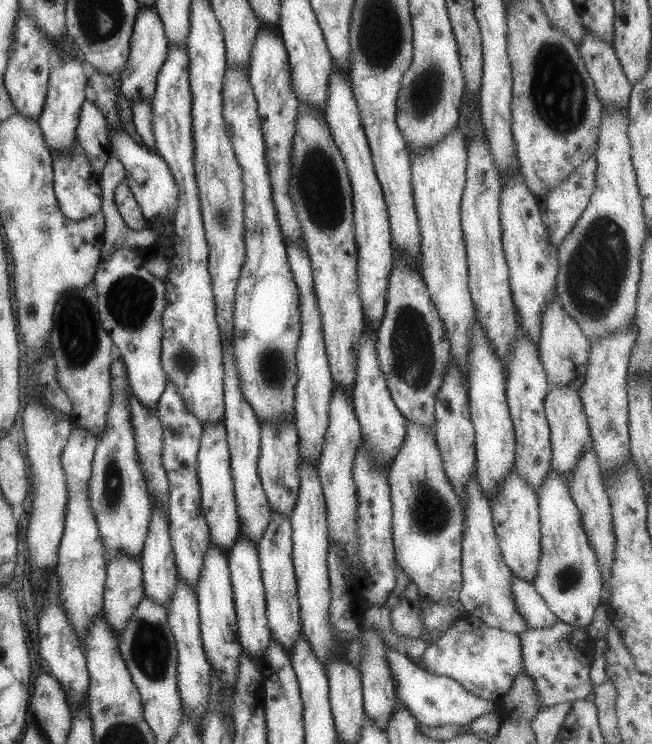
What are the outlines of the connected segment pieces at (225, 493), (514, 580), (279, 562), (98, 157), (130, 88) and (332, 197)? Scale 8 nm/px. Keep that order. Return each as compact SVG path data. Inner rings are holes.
M223 418L213 424L202 425L202 432L197 452L197 482L201 492L201 510L207 526L209 526L209 541L226 553L235 544L238 534L237 504L233 492L233 478L231 478L231 456L225 437L225 424Z
M511 572L511 586L509 586L516 611L523 616L527 629L547 628L558 620L545 605L543 598L537 594L533 582L527 582Z
M270 512L269 522L261 540L257 542L261 582L265 586L265 619L271 630L271 639L275 640L285 652L293 646L300 630L299 602L297 599L297 578L291 557L291 522L289 516L283 518L275 512Z
M87 99L81 104L75 134L91 171L100 174L111 154L109 134L102 113Z
M154 5L138 6L137 13L133 20L131 28L131 36L129 36L129 52L127 60L123 64L123 70L119 74L119 88L123 96L130 100L143 100L143 98L151 98L155 90L155 78L159 74L159 68L165 62L167 56L167 38L161 18L157 14Z
M297 100L297 114L295 114L295 130L293 130L293 136L291 136L291 156L289 156L289 164L291 164L291 168L289 168L291 176L287 178L287 194L289 194L289 200L291 200L293 208L295 208L297 222L299 222L299 228L301 228L301 240L303 240L304 248L308 253L310 261L310 268L313 276L313 292L315 292L315 298L317 298L319 314L321 314L321 330L323 330L323 344L325 344L325 353L327 354L327 361L329 362L329 372L331 372L334 386L339 386L341 390L345 390L347 394L351 394L353 376L355 376L355 358L357 358L357 356L355 356L355 344L359 342L365 324L363 304L361 303L361 298L359 298L359 290L357 290L357 246L355 245L355 238L353 235L351 186L345 164L341 154L339 154L339 150L335 147L329 128L325 123L325 120L323 120L322 113L319 112L317 108L313 108L313 106L307 106L307 104L301 102L301 100Z

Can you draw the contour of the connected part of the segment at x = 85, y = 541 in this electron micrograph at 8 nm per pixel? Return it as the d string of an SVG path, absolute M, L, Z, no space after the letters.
M73 426L69 438L59 454L59 466L63 470L65 488L67 488L67 503L65 504L65 519L62 536L56 553L56 570L59 582L59 598L65 608L67 620L79 639L85 636L85 628L102 610L102 598L106 578L106 563L103 558L103 540L99 536L99 528L95 516L89 508L89 476L91 462L96 446L96 435L87 432L85 428Z

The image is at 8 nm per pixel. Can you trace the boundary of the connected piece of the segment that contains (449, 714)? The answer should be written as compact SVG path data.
M387 649L385 660L387 660L387 668L391 674L397 698L417 718L417 723L421 726L427 728L444 725L467 727L475 718L487 712L493 712L497 708L497 704L467 693L467 690L464 690L451 678L425 672L415 663L409 661L407 656L403 656L399 652Z

